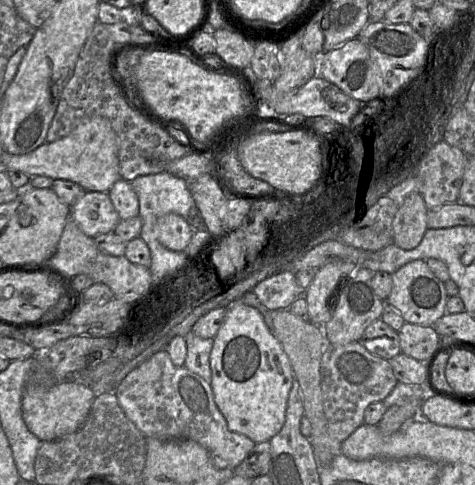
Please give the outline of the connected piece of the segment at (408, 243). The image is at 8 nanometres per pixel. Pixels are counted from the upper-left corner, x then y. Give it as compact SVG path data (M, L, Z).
M410 193L393 219L393 243L403 250L416 248L428 229L427 212L422 195Z

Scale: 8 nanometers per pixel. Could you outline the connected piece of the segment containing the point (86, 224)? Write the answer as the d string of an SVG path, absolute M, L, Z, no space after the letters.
M86 191L70 206L70 217L89 237L112 232L121 220L107 192Z

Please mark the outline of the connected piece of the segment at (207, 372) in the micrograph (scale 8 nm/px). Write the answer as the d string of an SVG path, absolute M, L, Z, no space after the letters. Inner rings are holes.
M192 331L184 338L187 345L184 367L211 384L210 354L214 340L200 338Z

